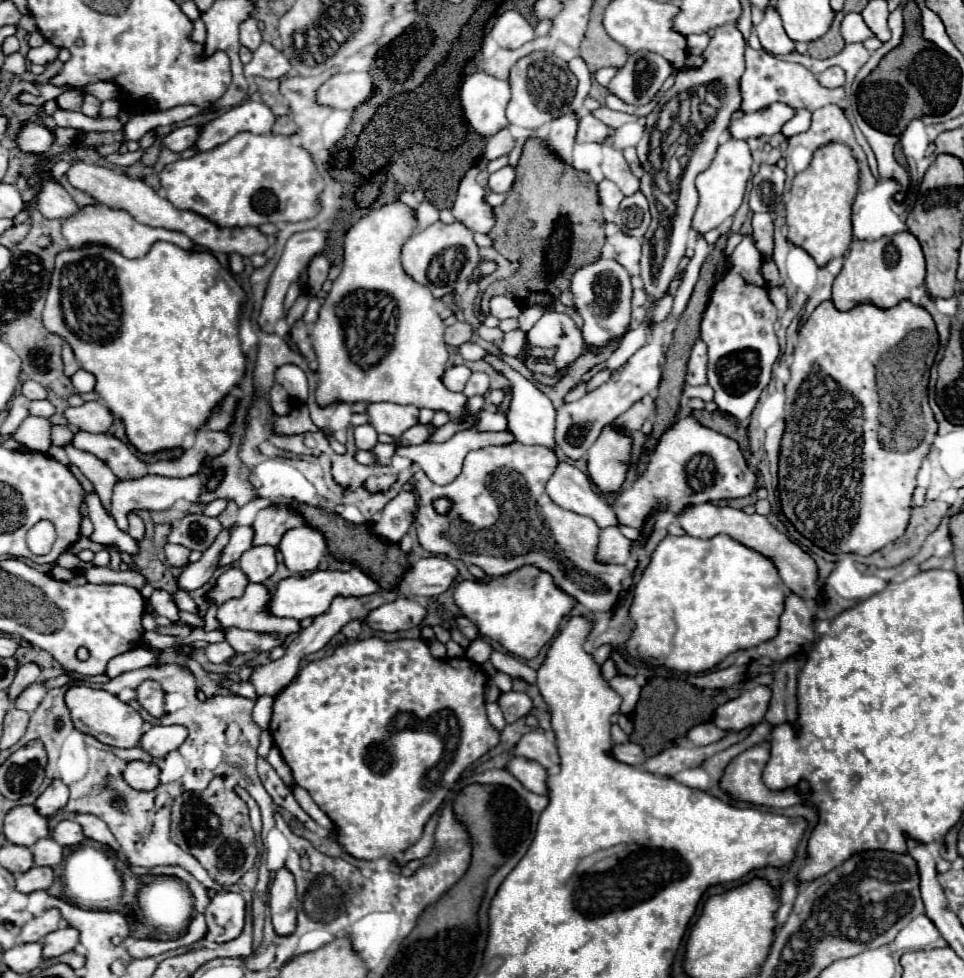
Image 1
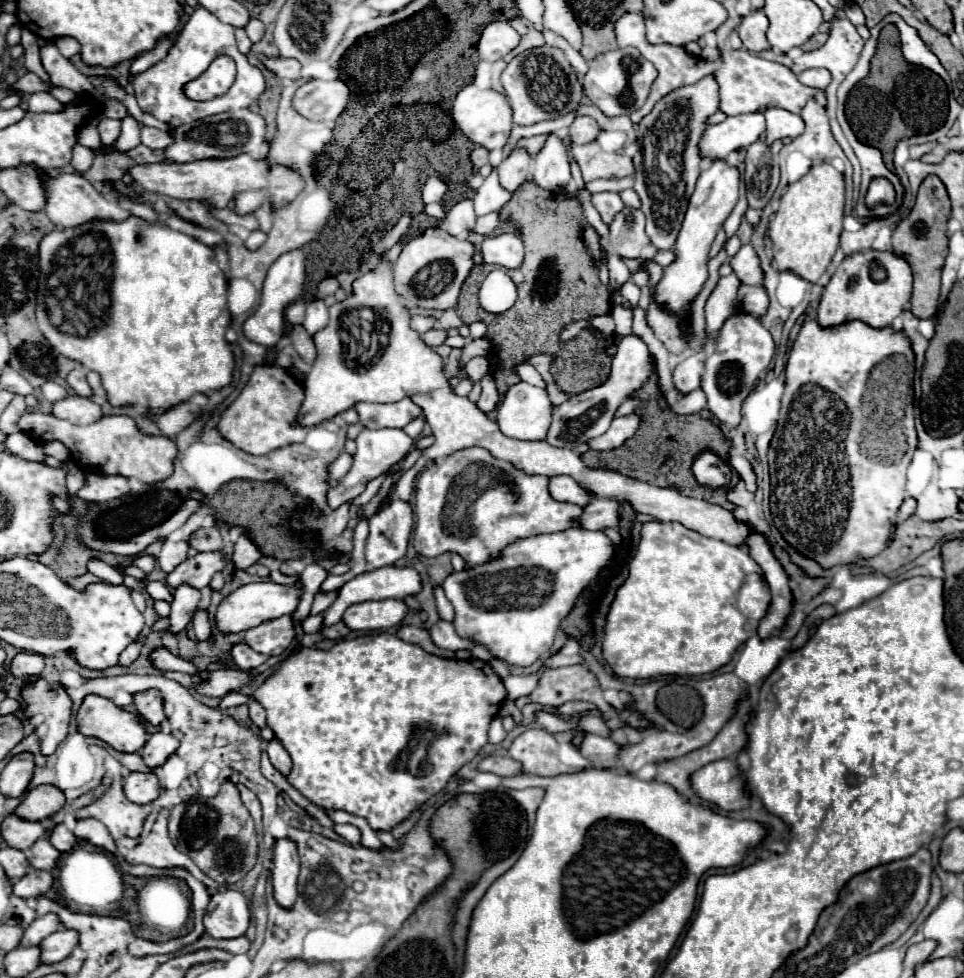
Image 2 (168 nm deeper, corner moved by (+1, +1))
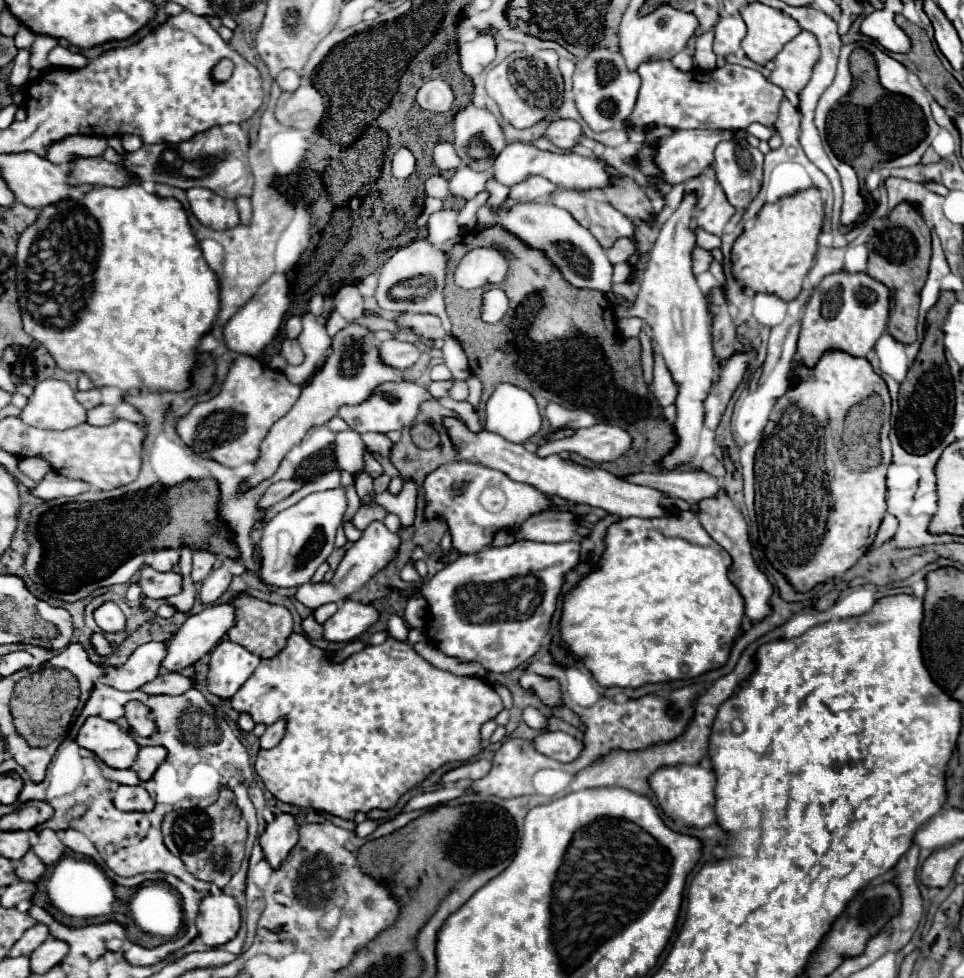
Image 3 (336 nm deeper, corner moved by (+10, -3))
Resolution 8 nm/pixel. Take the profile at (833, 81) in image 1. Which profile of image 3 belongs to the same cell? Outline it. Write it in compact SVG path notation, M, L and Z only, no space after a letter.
M800 30L774 58L774 70L768 80L784 91L785 98L794 106L799 104L799 93L810 82L812 70L820 58L820 46L814 34Z

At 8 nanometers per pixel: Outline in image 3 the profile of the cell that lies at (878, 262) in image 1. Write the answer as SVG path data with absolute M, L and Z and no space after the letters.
M836 272L826 276L818 288L814 288L812 298L802 316L796 364L812 368L822 358L824 352L840 350L852 356L866 356L880 334L884 334L888 324L890 292L884 284L876 282L868 274L848 274Z

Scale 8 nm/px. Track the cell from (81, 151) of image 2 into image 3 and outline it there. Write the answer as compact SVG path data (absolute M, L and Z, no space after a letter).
M68 136L60 142L52 142L48 146L46 158L54 164L66 164L72 158L92 158L102 156L108 148L108 142L104 136Z

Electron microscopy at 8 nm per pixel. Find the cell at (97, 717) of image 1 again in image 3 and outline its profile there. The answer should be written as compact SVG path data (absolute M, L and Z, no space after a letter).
M92 716L84 722L76 742L116 770L130 768L140 752L140 746L128 732L120 730L116 722L102 720L100 716Z

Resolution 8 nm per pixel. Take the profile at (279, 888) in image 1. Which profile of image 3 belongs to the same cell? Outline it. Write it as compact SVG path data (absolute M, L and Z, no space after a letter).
M282 812L272 822L268 822L266 830L260 836L260 846L272 868L278 868L282 864L282 860L296 846L296 842L298 842L298 826L294 816L288 812Z

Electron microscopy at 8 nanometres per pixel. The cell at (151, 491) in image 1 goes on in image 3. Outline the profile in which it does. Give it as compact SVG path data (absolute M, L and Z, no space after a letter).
M48 472L34 488L28 488L28 494L40 500L56 500L62 496L76 496L86 490L92 490L90 484L80 480L68 480L58 472Z

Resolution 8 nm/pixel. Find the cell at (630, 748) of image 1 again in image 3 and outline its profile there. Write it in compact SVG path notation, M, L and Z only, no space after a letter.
M540 732L534 740L532 740L536 752L550 756L558 762L572 762L578 758L580 750L582 750L582 742L578 742L576 738L572 738L570 734L564 732Z

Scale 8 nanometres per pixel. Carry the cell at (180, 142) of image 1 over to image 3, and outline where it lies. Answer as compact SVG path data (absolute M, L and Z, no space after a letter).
M122 134L122 136L120 136L120 140L122 140L122 148L124 148L126 152L138 150L138 148L142 146L142 138L140 138L140 136L136 136L136 134Z

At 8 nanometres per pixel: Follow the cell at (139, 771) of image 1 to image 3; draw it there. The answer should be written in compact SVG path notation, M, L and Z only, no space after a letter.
M118 786L112 802L124 812L150 812L154 808L154 800L142 786Z

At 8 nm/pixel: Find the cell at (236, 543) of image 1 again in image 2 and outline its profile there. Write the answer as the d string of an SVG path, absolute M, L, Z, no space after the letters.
M199 552L193 558L181 562L169 576L167 584L177 588L179 584L191 584L195 588L205 588L215 572L223 572L227 566L223 552Z

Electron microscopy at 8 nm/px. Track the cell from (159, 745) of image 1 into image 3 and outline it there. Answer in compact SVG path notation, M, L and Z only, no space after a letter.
M146 746L140 750L132 770L138 774L142 782L146 782L154 776L156 768L164 762L164 758L166 758L166 750L162 746Z

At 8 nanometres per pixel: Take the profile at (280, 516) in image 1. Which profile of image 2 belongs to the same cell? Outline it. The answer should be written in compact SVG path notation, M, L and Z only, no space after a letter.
M245 534L239 536L239 540L235 542L235 552L233 552L233 562L237 568L249 568L251 564L255 564L261 558L261 550L257 550L257 546L253 546L253 542L249 542L249 538L245 538Z

